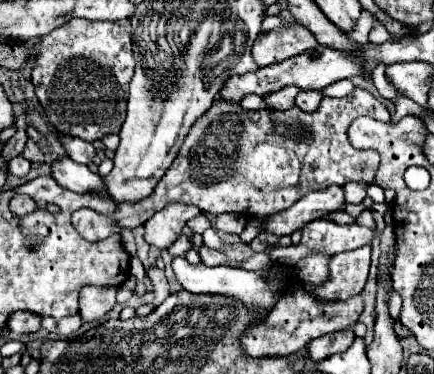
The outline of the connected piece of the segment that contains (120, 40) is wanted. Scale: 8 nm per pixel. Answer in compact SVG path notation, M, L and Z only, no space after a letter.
M72 18L34 46L32 84L48 122L58 132L94 142L106 134L118 134L134 66L130 34L118 22Z

